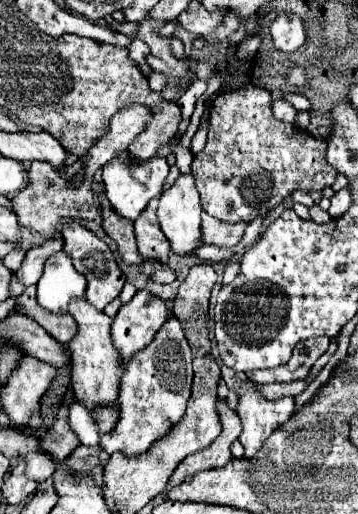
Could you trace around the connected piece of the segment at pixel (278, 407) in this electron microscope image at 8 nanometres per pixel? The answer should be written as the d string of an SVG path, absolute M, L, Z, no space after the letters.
M247 380L245 386L239 390L239 410L237 410L243 424L239 442L245 448L247 460L255 458L267 436L271 436L271 432L275 432L275 428L285 424L293 414L293 398L269 402L261 398L253 390L253 386L255 384Z

